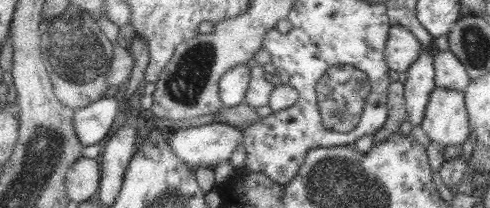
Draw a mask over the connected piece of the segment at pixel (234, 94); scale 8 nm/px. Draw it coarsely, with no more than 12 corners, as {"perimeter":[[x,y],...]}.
{"perimeter":[[232,66],[219,79],[223,107],[239,104],[247,91],[250,68]]}

